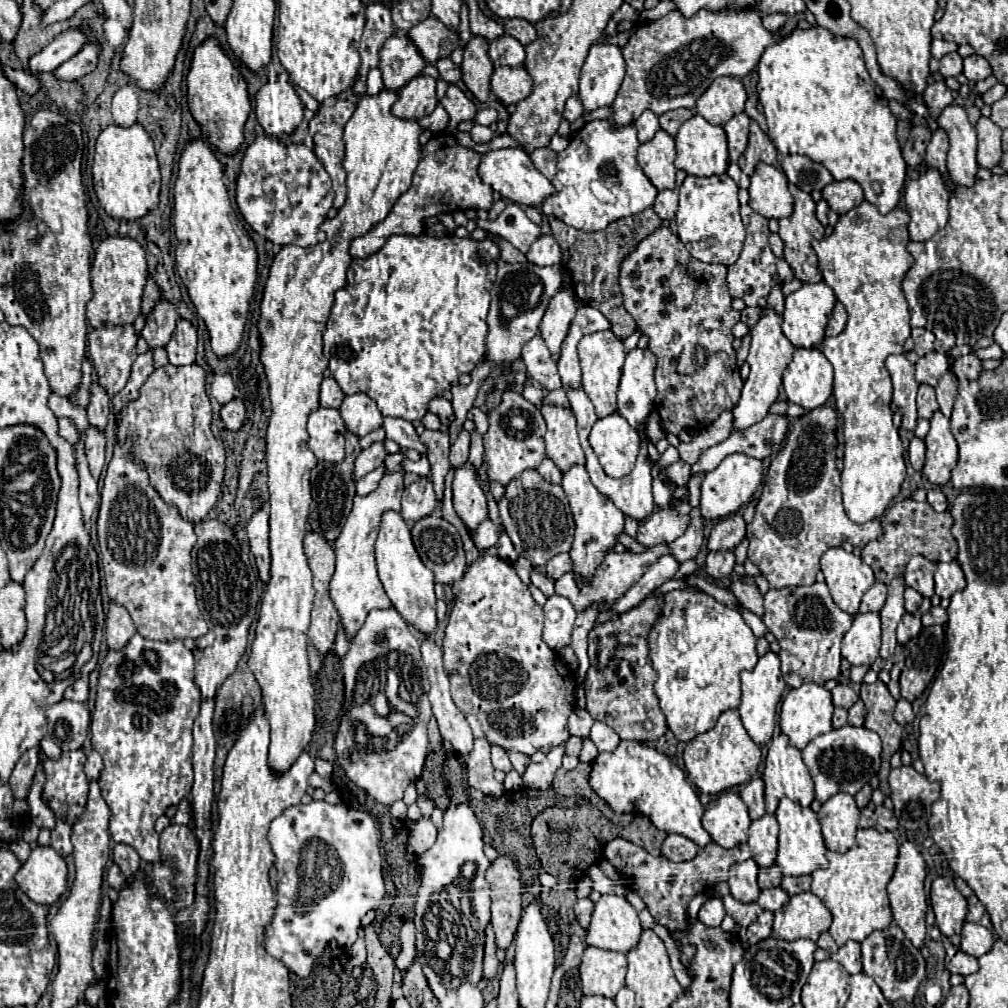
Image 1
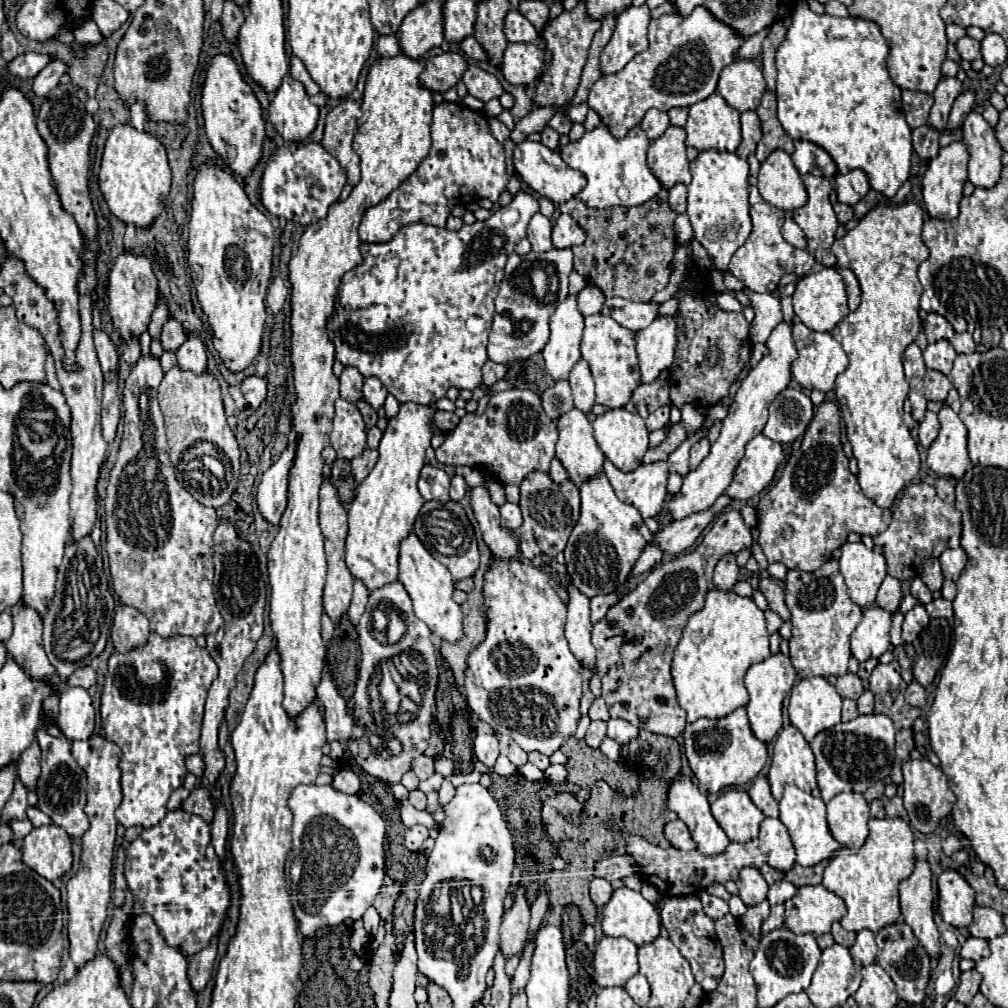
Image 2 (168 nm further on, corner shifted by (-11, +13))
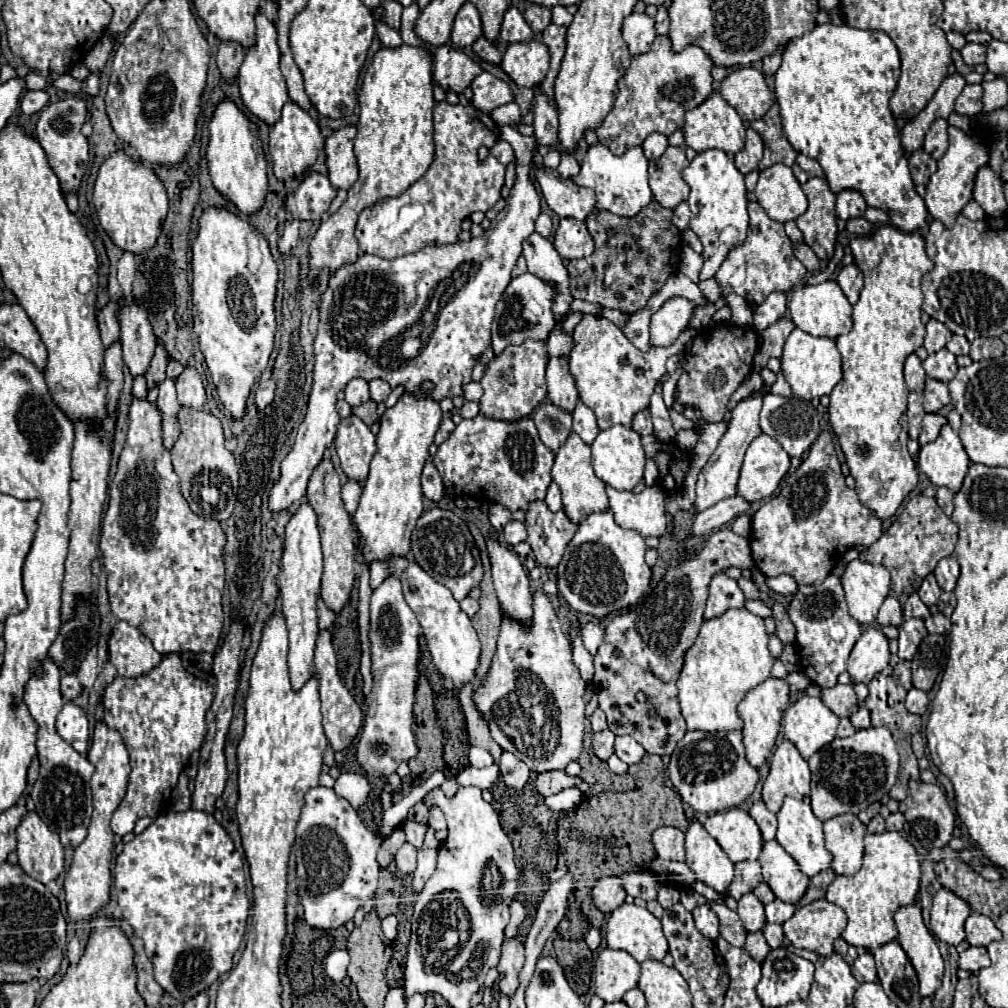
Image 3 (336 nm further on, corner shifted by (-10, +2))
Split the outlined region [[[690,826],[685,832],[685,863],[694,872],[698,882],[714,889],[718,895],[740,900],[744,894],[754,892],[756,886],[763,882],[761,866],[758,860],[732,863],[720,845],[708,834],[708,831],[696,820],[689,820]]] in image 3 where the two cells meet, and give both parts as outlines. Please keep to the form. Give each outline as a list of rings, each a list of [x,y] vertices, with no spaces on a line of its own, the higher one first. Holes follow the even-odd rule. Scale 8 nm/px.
[[[696,818],[689,822],[685,832],[685,863],[698,882],[726,898],[735,876],[735,864]]]
[[[758,860],[735,863],[735,876],[727,895],[738,901],[744,894],[754,892],[761,882],[763,882],[763,876]]]

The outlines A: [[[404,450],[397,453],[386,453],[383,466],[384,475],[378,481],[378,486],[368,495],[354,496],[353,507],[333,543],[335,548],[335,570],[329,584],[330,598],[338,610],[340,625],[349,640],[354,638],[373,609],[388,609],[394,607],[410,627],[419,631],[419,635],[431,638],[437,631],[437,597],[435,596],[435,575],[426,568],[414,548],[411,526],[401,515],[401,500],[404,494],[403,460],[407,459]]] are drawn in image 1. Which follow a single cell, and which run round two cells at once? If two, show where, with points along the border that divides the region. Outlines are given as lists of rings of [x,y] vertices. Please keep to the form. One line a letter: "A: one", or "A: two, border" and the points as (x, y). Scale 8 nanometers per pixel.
A: two, border (400, 513), (390, 509), (381, 515), (374, 544), (378, 578), (393, 605)

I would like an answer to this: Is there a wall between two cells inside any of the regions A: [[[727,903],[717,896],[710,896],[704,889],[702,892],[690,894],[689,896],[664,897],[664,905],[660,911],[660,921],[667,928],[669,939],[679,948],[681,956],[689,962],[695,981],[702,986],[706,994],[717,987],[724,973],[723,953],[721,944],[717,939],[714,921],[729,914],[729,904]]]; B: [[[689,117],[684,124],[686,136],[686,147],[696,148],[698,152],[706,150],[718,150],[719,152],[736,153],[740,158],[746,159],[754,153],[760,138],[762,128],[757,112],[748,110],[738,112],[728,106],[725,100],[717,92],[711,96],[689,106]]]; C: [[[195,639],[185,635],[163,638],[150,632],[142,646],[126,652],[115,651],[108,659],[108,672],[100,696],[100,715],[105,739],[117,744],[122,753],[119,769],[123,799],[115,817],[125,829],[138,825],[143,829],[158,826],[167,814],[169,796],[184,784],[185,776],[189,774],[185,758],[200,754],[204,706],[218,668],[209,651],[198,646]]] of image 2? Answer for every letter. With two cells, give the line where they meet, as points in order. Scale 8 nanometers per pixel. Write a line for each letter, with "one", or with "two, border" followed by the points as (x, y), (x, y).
A: two, border (698, 893), (703, 911), (713, 921)
B: two, border (740, 113), (741, 138), (736, 147), (736, 152)
C: one

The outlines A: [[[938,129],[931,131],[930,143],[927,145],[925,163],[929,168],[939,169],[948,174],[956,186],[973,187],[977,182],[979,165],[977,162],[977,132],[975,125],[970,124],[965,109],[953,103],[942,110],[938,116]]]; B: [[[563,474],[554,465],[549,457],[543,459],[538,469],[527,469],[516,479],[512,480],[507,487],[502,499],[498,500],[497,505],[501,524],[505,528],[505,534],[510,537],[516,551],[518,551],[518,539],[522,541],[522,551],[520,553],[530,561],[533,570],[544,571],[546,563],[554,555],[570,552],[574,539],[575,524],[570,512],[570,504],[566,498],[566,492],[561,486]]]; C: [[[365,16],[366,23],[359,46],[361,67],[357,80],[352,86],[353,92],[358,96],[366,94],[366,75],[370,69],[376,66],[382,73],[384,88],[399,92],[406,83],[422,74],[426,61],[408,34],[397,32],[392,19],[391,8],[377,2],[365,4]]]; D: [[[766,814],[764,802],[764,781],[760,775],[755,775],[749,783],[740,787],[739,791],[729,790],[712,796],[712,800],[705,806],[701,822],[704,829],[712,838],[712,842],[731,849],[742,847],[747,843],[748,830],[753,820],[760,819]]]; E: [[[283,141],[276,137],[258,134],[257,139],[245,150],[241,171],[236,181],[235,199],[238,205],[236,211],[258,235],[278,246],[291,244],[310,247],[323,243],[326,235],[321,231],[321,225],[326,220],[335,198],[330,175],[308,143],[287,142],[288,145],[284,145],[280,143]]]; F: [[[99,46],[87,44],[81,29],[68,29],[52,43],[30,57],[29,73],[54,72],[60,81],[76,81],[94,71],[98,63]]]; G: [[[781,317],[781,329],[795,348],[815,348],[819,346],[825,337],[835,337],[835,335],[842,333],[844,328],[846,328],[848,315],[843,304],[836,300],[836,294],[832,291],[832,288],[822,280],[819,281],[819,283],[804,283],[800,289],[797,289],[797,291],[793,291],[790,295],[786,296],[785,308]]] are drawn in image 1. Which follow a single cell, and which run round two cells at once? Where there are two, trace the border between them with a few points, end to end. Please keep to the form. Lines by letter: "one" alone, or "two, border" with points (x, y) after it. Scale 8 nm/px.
A: two, border (939, 127), (947, 134), (948, 138), (947, 172)
B: two, border (537, 470), (545, 480), (560, 486)
C: two, border (397, 33), (392, 34), (379, 49), (378, 65)
D: two, border (738, 791), (738, 796), (744, 803), (748, 816), (752, 820)
E: one
F: two, border (86, 44), (69, 58), (52, 71)
G: two, border (836, 300), (825, 326), (825, 336)

